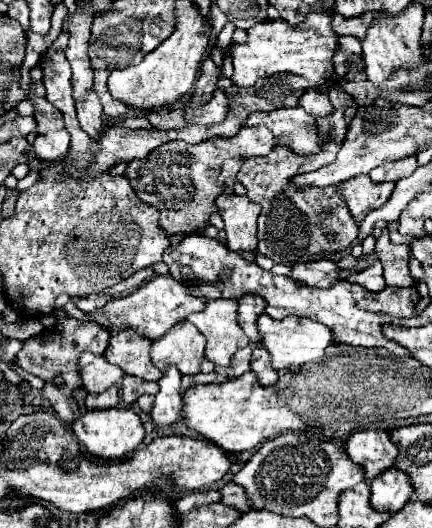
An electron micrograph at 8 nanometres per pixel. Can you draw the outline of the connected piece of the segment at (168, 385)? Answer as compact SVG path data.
M170 366L166 374L158 380L160 392L156 394L150 416L156 426L170 426L182 420L182 394L180 394L180 370Z

